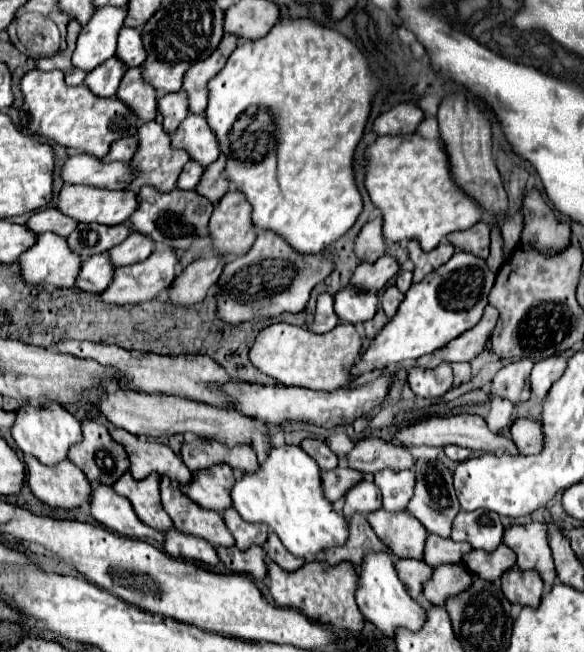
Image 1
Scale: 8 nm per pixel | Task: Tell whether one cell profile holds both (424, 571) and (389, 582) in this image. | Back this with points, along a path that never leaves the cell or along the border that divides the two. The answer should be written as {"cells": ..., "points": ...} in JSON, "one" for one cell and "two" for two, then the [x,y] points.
{"cells":"two","points":[[395,559],[394,567],[401,582],[405,585],[409,596],[421,602]]}

